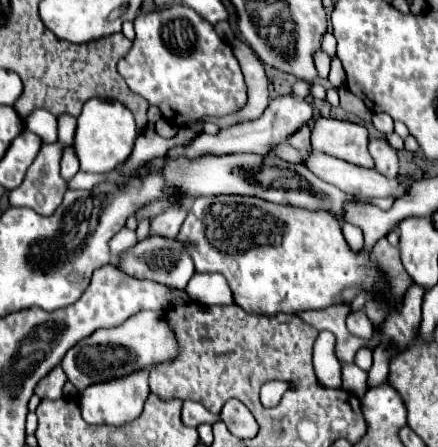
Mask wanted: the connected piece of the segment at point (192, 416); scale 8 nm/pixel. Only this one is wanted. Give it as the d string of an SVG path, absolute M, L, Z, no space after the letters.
M184 401L181 410L181 420L186 427L196 427L198 423L212 423L212 421L216 421L216 415L208 413L196 401Z

